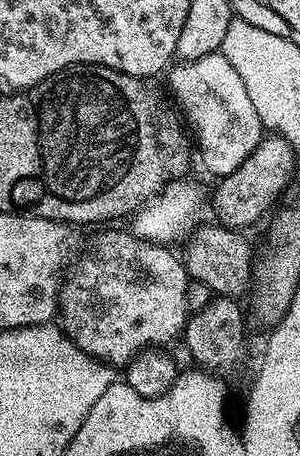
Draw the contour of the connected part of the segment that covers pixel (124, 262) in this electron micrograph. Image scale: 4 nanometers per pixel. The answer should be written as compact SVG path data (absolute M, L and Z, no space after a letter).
M125 229L124 231L115 232L113 235L101 236L95 243L95 259L89 260L83 267L83 271L87 275L75 275L71 280L68 278L62 286L58 314L61 319L63 315L61 327L67 338L72 339L91 358L98 359L115 369L122 368L124 365L138 359L148 349L166 348L166 343L173 342L178 335L180 338L187 330L187 320L189 318L189 310L187 311L187 283L189 284L189 276L187 266L184 265L182 258L178 254L174 255L171 251L174 250L170 246L148 243L146 239L139 239L134 233L130 233Z

